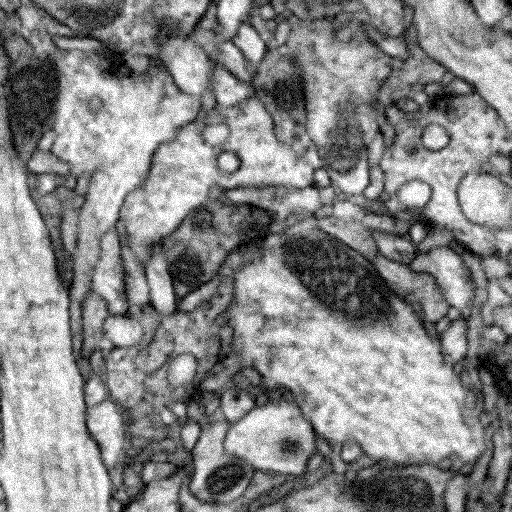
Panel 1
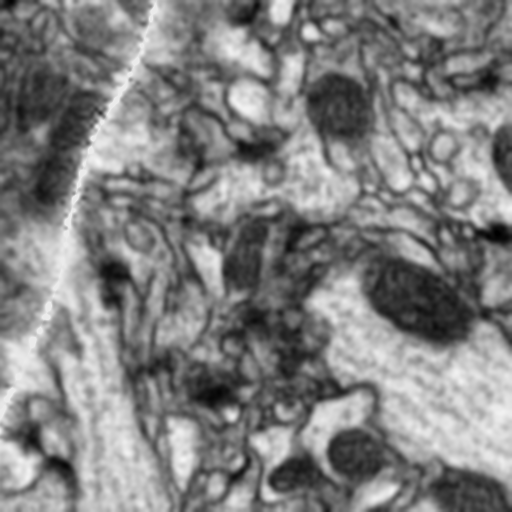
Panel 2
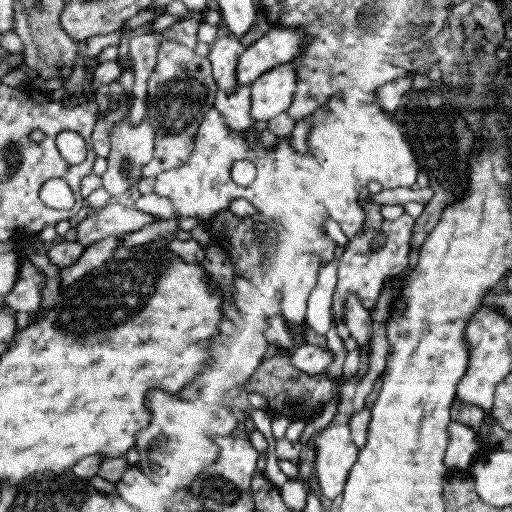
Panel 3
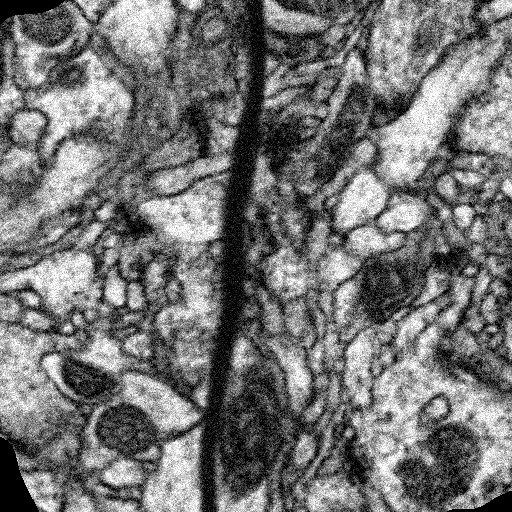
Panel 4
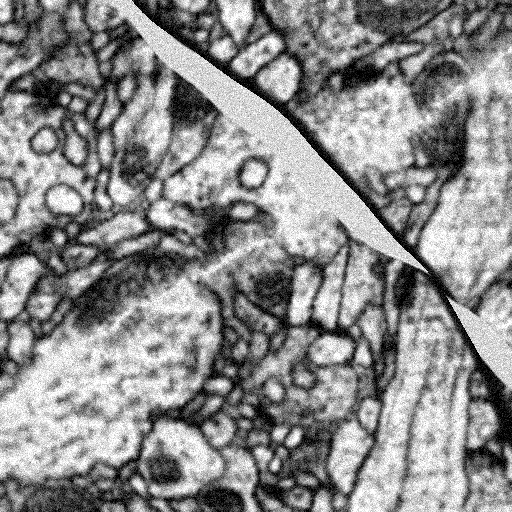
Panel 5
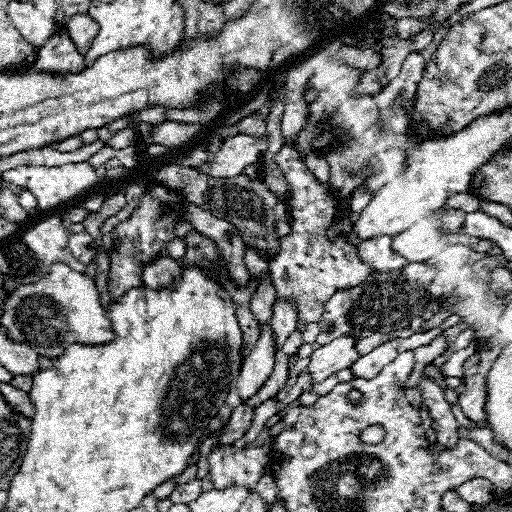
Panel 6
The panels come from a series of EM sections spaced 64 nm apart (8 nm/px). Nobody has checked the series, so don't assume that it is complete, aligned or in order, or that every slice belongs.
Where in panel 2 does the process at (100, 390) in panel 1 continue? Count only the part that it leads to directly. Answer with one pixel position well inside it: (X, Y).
(151, 423)

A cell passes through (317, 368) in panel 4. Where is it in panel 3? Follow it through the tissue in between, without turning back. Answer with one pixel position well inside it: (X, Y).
(152, 204)

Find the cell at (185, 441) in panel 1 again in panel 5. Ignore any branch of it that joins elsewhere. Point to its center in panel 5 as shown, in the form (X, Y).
(262, 454)

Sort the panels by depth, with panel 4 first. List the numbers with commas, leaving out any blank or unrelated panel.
4, 6, 2, 3, 5, 1

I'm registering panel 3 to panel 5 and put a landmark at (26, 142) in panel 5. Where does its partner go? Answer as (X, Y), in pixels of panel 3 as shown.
(18, 136)

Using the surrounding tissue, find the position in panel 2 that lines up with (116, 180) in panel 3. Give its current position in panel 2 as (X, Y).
(401, 178)

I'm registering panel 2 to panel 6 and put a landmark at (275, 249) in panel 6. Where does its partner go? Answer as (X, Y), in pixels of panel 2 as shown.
(289, 220)

